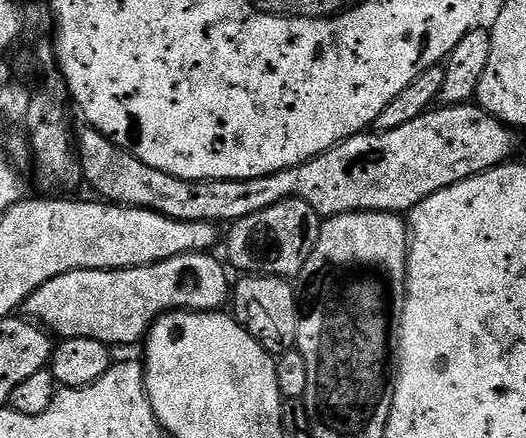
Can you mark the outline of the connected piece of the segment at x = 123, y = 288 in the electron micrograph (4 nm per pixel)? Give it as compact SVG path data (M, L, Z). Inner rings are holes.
M212 252L188 253L147 267L76 269L43 283L25 300L23 309L57 339L95 339L110 347L135 343L148 334L162 313L211 313L230 300L231 280L225 274L226 266L213 256Z

